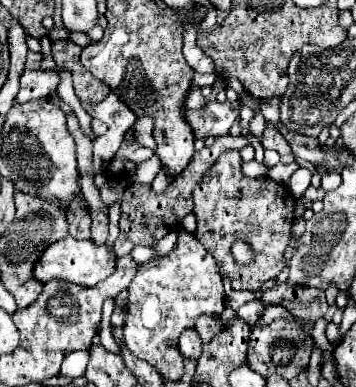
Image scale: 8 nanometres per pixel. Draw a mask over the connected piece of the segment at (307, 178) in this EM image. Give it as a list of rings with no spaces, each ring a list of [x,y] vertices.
[[[297,169],[291,175],[291,179],[285,183],[285,187],[291,191],[293,197],[301,197],[309,185],[311,185],[311,171],[309,169]]]

